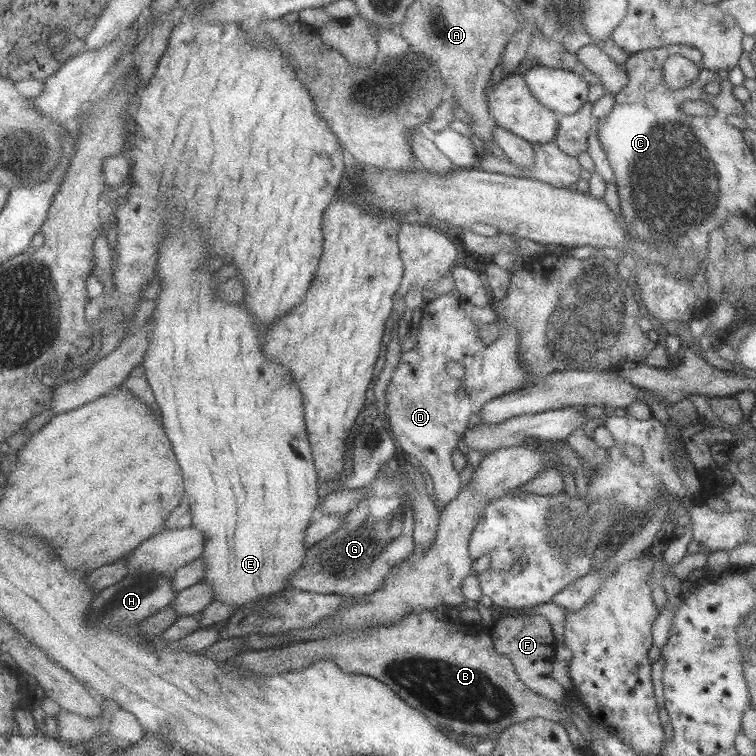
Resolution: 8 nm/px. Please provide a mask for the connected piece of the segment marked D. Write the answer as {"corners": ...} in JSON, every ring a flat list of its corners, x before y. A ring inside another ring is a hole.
{"corners":[[452,293,435,295,432,299,426,300,421,308,415,342,414,345,408,344,403,347,402,352,399,353,399,361,385,388,385,407,381,416,385,418,384,426,389,429,389,433,395,440,399,457,413,460,419,466,423,466,433,481,435,497,441,505,445,506,460,492,461,482,458,472,452,467,452,459,457,456,456,444,467,428,469,416,479,412,488,400,519,390,534,379,517,358,516,330,510,324,506,324,502,318,498,318,491,305,479,308,467,303,461,296,455,297],[489,323,500,324,500,335,494,342,484,345,477,338,477,329,482,324],[450,360,456,360,463,365,463,376,453,378,446,371,445,362]]}

